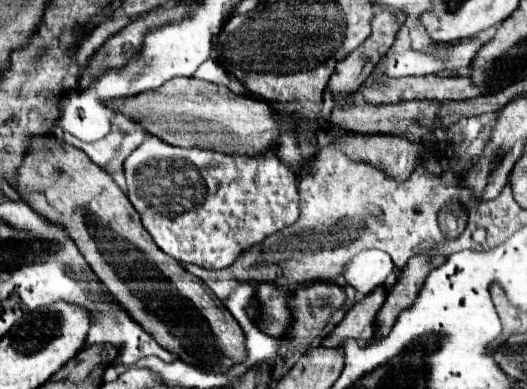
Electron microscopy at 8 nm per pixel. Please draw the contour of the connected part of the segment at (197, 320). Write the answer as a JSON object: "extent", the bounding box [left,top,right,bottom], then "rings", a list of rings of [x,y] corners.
{"extent":[18,137,248,373],"rings":[[[34,137],[30,153],[26,155],[24,165],[18,169],[18,185],[20,193],[24,195],[24,201],[28,201],[34,211],[38,211],[50,223],[66,229],[78,251],[88,261],[90,269],[104,283],[104,289],[166,351],[174,353],[184,363],[214,373],[226,373],[230,367],[246,361],[248,351],[238,321],[228,313],[228,309],[208,289],[204,281],[184,271],[178,261],[174,261],[162,249],[156,249],[156,245],[152,245],[152,237],[148,237],[144,225],[140,225],[140,215],[136,213],[136,209],[132,209],[128,197],[104,169],[100,169],[86,157],[86,153],[72,145],[66,145],[58,137]]]}

